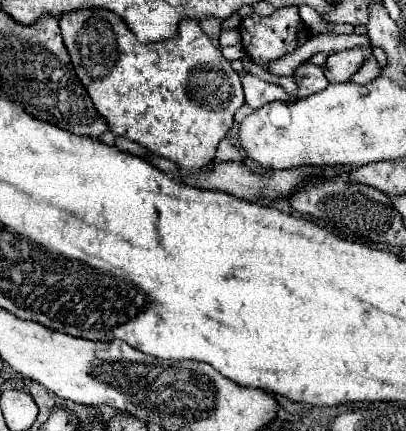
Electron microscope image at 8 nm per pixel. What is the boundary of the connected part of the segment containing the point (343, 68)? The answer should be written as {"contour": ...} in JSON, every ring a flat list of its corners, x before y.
{"contour":[[352,47,352,49,336,51,328,55,328,61,324,65,326,77,330,79,330,83,348,81,370,55,372,55,372,47]]}

